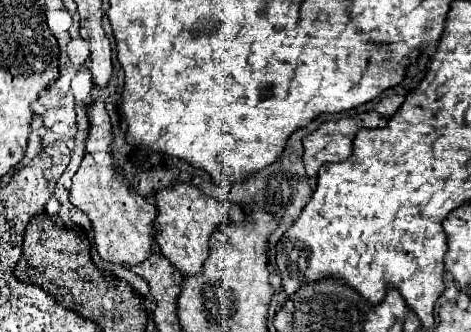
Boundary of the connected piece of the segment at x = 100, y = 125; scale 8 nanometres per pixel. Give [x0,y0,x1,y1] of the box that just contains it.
[69,100,157,268]

